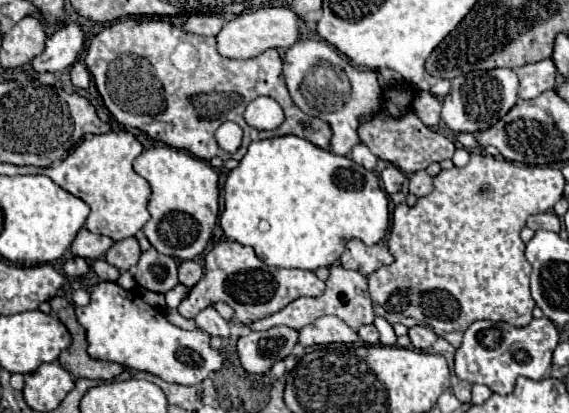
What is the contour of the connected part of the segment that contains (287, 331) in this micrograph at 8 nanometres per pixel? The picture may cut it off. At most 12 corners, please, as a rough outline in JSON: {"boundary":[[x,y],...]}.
{"boundary":[[292,327],[252,331],[238,339],[248,373],[266,373],[298,341]]}

